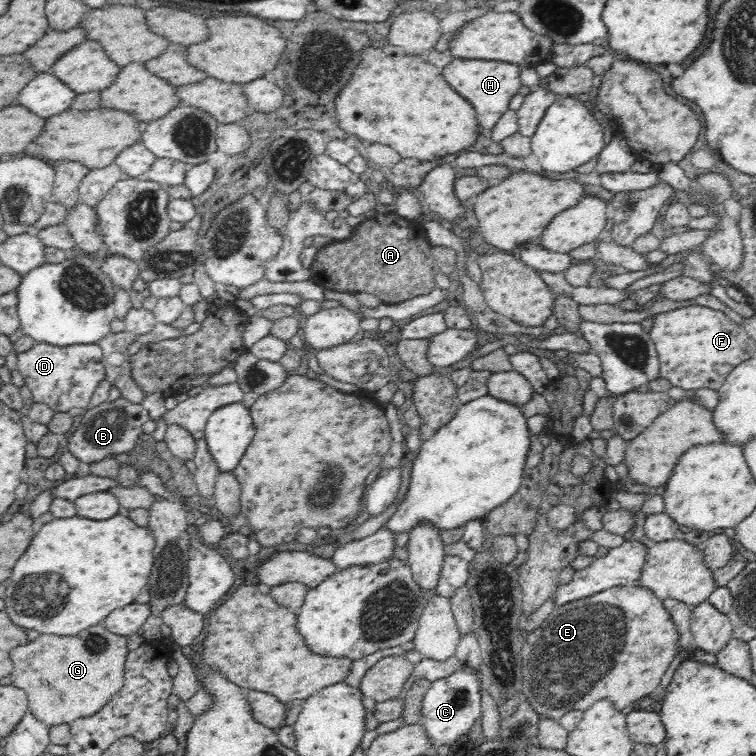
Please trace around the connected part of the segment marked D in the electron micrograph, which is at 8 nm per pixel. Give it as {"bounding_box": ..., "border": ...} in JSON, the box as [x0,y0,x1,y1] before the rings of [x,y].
{"bounding_box":[16,343,106,413],"border":[[[36,343],[30,350],[16,355],[17,370],[34,395],[34,401],[44,404],[54,413],[71,413],[74,408],[88,410],[96,388],[106,379],[103,352],[98,343],[63,347]]]}

